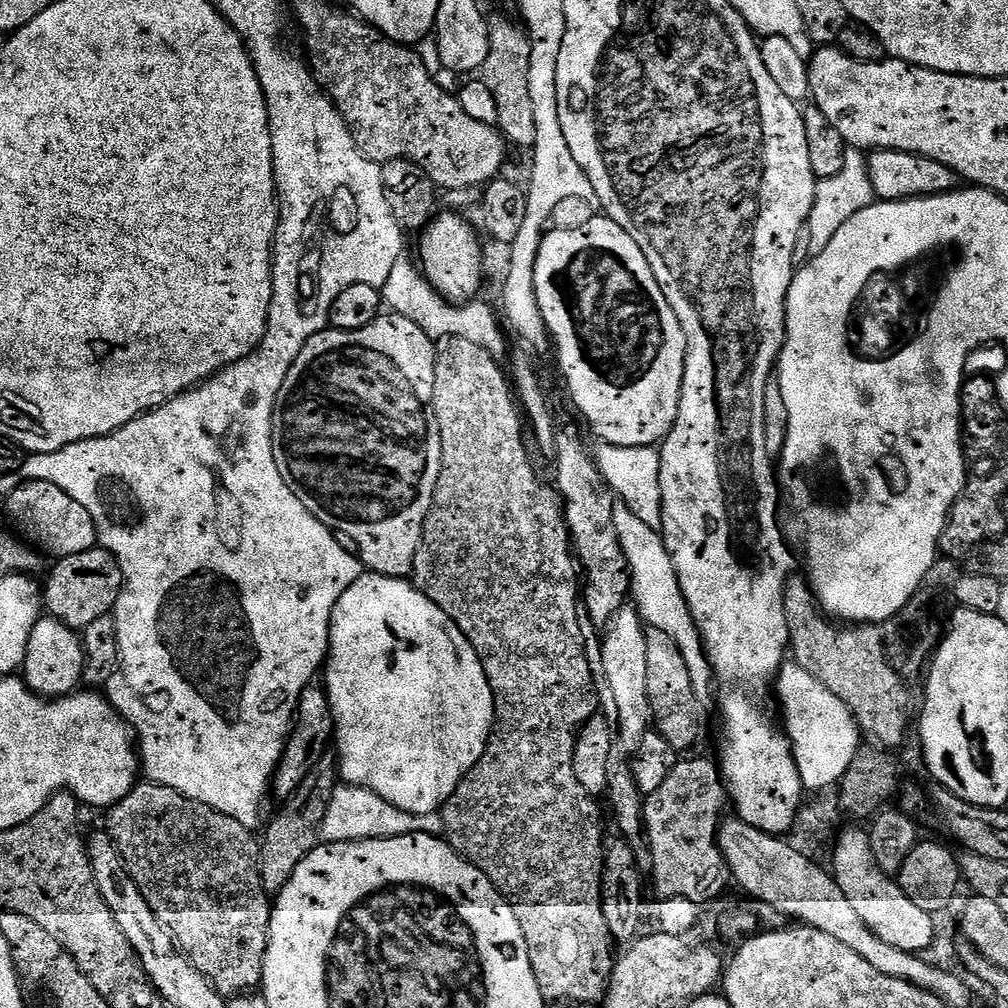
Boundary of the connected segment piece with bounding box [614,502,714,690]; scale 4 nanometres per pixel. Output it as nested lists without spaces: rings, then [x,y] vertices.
[[[622,502],[614,507],[614,526],[618,530],[622,550],[628,559],[628,569],[631,572],[630,596],[632,600],[636,599],[634,607],[640,613],[640,619],[645,625],[663,630],[665,634],[670,634],[670,638],[674,638],[678,650],[682,650],[686,670],[690,670],[690,682],[697,690],[704,690],[708,683],[713,683],[712,667],[704,654],[704,643],[700,641],[700,632],[680,589],[672,559],[661,533],[646,526],[646,522],[642,522],[642,518],[638,518],[638,514],[631,512]]]

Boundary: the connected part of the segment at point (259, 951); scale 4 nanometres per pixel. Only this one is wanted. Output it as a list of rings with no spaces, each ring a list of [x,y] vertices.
[[[151,782],[137,783],[136,787],[130,790],[130,794],[126,794],[126,798],[122,798],[107,809],[106,816],[108,816],[106,831],[111,836],[113,844],[120,851],[120,856],[128,868],[128,877],[136,883],[142,898],[146,898],[150,910],[158,918],[158,922],[162,922],[162,926],[172,933],[172,939],[175,940],[176,947],[183,952],[185,958],[225,998],[235,998],[241,994],[248,994],[259,989],[264,978],[264,959],[268,949],[268,927],[272,917],[272,904],[270,903],[270,893],[262,886],[262,878],[260,877],[260,840],[257,837],[252,837],[254,835],[253,829],[242,826],[242,822],[238,822],[202,802],[194,802],[190,798],[178,794],[178,790],[174,790],[170,786],[162,786]]]

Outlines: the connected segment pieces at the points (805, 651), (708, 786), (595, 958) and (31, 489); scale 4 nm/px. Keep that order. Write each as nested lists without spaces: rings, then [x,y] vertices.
[[[793,575],[784,587],[784,609],[786,610],[786,622],[788,623],[788,643],[790,645],[790,656],[795,663],[802,666],[830,694],[838,694],[842,702],[852,712],[856,723],[860,726],[860,731],[865,737],[873,736],[877,745],[888,750],[896,750],[896,747],[904,740],[904,735],[908,732],[908,688],[899,672],[892,669],[888,663],[888,655],[884,649],[884,633],[879,627],[868,622],[860,622],[855,626],[841,627],[839,623],[833,622],[818,607],[813,594],[812,586],[803,575]]]
[[[688,758],[677,759],[674,770],[670,770],[670,774],[666,777],[666,782],[662,782],[662,786],[658,786],[658,790],[654,790],[654,794],[643,797],[644,817],[643,817],[643,835],[648,836],[648,856],[652,859],[652,884],[650,880],[650,888],[657,893],[660,898],[690,898],[695,904],[703,905],[704,900],[716,900],[724,891],[727,890],[728,884],[732,880],[732,871],[728,868],[726,858],[720,849],[720,841],[718,839],[718,829],[722,823],[721,817],[716,817],[723,810],[724,804],[726,808],[726,789],[724,786],[724,778],[720,774],[719,767],[715,763],[712,764],[708,760],[684,760]]]
[[[442,337],[435,341],[436,369],[434,370],[434,398],[432,409],[438,422],[438,434],[442,438],[442,470],[438,474],[438,486],[434,490],[432,505],[424,523],[424,533],[420,539],[418,550],[414,554],[411,579],[416,589],[426,598],[430,598],[446,615],[462,630],[462,634],[470,642],[470,646],[478,654],[484,667],[486,678],[490,682],[490,690],[496,707],[496,719],[492,725],[492,736],[488,739],[482,758],[465,776],[452,795],[444,802],[442,815],[444,818],[443,835],[447,843],[459,856],[469,860],[492,885],[502,893],[504,899],[512,905],[518,918],[518,926],[522,926],[522,934],[526,938],[526,946],[530,954],[530,962],[534,966],[534,978],[538,978],[538,986],[542,990],[545,1001],[573,1000],[576,1004],[592,1004],[603,1001],[608,991],[608,979],[612,976],[614,941],[610,928],[606,926],[606,916],[602,914],[600,901],[600,883],[604,873],[604,820],[600,817],[597,797],[592,796],[578,782],[574,774],[574,746],[576,733],[590,719],[597,715],[596,684],[592,681],[592,664],[584,653],[585,641],[580,638],[581,613],[576,613],[578,597],[582,588],[576,585],[578,564],[574,559],[574,549],[570,543],[568,523],[564,521],[564,506],[553,485],[543,484],[536,477],[536,468],[528,457],[528,448],[524,445],[524,432],[520,429],[521,413],[514,401],[514,388],[509,377],[499,368],[497,357],[492,356],[482,346],[468,342],[466,338]]]
[[[45,480],[21,481],[6,500],[6,516],[16,528],[14,530],[17,535],[23,536],[33,547],[39,548],[46,556],[48,554],[56,560],[85,553],[86,550],[95,547],[98,542],[96,527],[90,514],[78,502],[70,498],[61,487]]]

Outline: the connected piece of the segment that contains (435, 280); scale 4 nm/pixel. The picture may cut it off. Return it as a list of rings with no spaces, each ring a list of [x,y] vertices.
[[[441,211],[423,229],[424,237],[420,240],[418,260],[423,276],[433,285],[437,294],[449,302],[471,301],[484,280],[484,252],[480,249],[480,240],[463,218],[463,215],[453,211]]]

